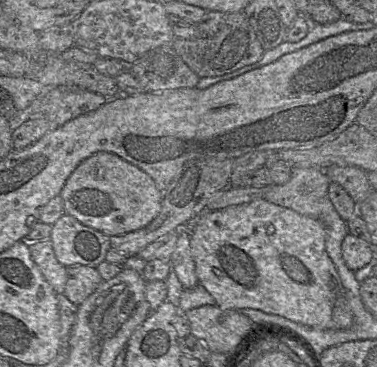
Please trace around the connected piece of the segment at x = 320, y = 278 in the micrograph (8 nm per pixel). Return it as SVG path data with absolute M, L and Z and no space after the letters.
M264 198L242 205L230 206L217 211L205 210L194 220L191 226L190 247L195 262L198 282L211 294L216 301L216 305L221 309L256 309L267 314L282 316L288 320L313 329L346 330L353 325L353 315L347 300L345 289L342 285L336 266L326 251L324 226L314 218L301 215L292 209L273 204Z

